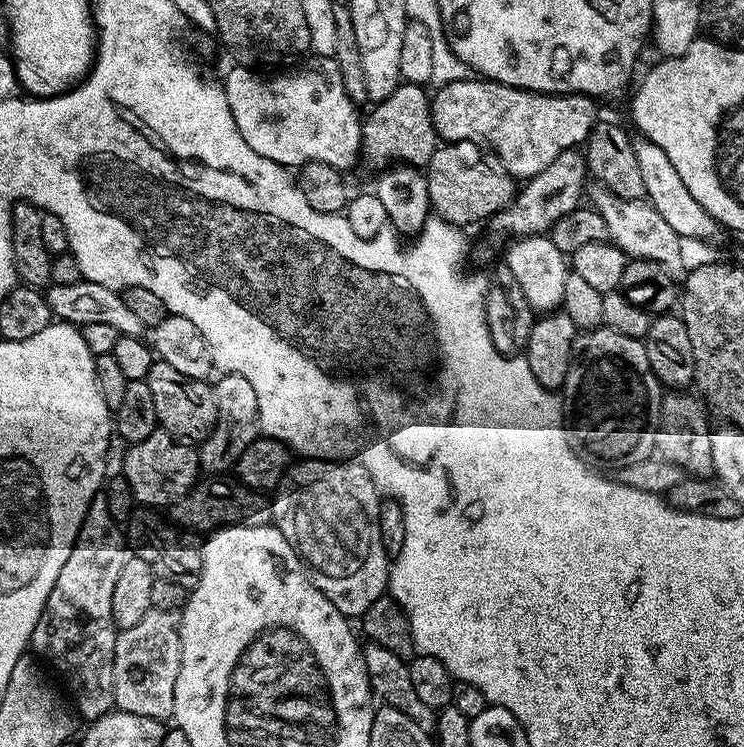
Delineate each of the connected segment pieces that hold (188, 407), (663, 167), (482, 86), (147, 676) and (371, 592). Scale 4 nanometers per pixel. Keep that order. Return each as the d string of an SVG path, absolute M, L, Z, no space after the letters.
M156 358L150 366L147 381L150 386L150 395L154 397L156 422L163 431L185 442L200 442L211 434L218 418L218 402L216 389L208 380L186 378L186 374L178 374L174 366Z
M643 138L632 140L632 149L638 158L638 170L642 170L642 186L647 203L662 214L662 219L667 222L680 237L698 238L709 242L715 241L715 236L722 232L722 226L705 208L698 206L698 198L686 190L686 182L678 178L678 170L670 166L670 158L660 146Z
M483 78L452 80L435 91L431 101L437 137L444 142L469 140L493 148L503 171L524 182L546 170L558 154L583 145L598 123L597 101L591 96L527 92Z
M151 608L134 626L116 637L114 650L115 707L121 712L146 714L146 718L167 721L174 706L174 682L180 669L180 612Z
M304 458L299 461L301 464L293 463L288 471L284 473L284 477L274 489L274 495L270 500L270 520L280 532L290 537L292 547L300 554L301 560L304 561L313 582L318 586L318 590L322 590L322 594L326 594L326 598L330 598L330 602L334 602L334 606L338 606L338 610L343 616L349 618L363 617L364 612L373 602L382 595L385 595L388 586L388 573L390 571L390 557L388 551L382 546L382 534L380 533L380 506L382 503L381 493L378 491L376 484L372 480L365 465L355 460L313 460Z

